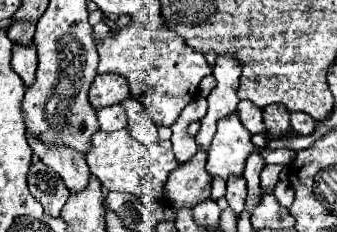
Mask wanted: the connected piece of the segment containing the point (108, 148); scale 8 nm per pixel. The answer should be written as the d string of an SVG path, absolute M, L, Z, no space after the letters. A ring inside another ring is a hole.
M126 128L116 132L98 130L92 136L92 150L86 154L86 162L90 166L90 172L102 182L106 190L130 192L138 196L142 204L160 202L164 198L164 184L168 180L168 174L178 168L178 160L174 158L172 150L166 150L160 144L144 146L134 140Z

